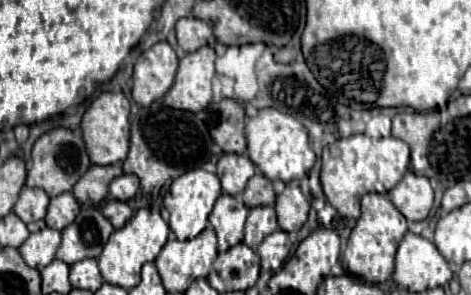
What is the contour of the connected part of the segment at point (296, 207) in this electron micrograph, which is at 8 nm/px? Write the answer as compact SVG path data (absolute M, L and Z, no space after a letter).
M287 184L285 190L277 196L275 204L277 224L283 232L297 232L309 214L309 200L303 196L297 184Z

